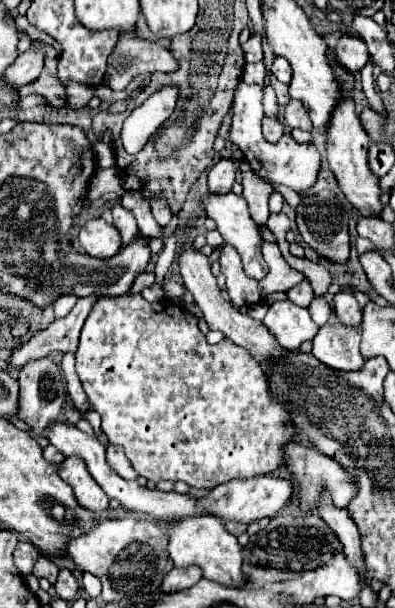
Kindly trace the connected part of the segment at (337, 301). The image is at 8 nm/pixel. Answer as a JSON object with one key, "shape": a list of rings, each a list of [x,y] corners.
{"shape":[[[344,289],[344,291],[336,293],[336,297],[334,297],[334,311],[336,311],[338,319],[344,325],[358,327],[362,323],[362,309],[360,309],[352,289]]]}

